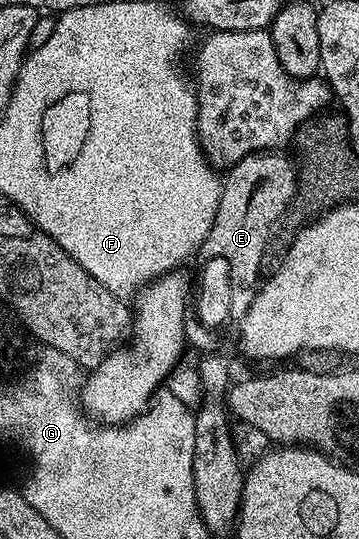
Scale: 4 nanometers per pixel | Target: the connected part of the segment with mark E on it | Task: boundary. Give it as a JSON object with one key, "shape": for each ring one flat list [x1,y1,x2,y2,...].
{"shape":[[263,150,259,154,245,156,237,164,233,164,222,175,223,191,221,200,217,204,217,216,213,220,213,228,209,228,209,236,205,236,201,247,204,259,220,257,229,264,229,283,232,285,231,313,243,316,253,304,255,292,261,285,259,273,263,270,263,257,267,254,267,245,271,242,271,233,275,225,283,218,283,213,291,206,291,201,296,201,299,189,299,176,297,166,283,155,283,152]]}

